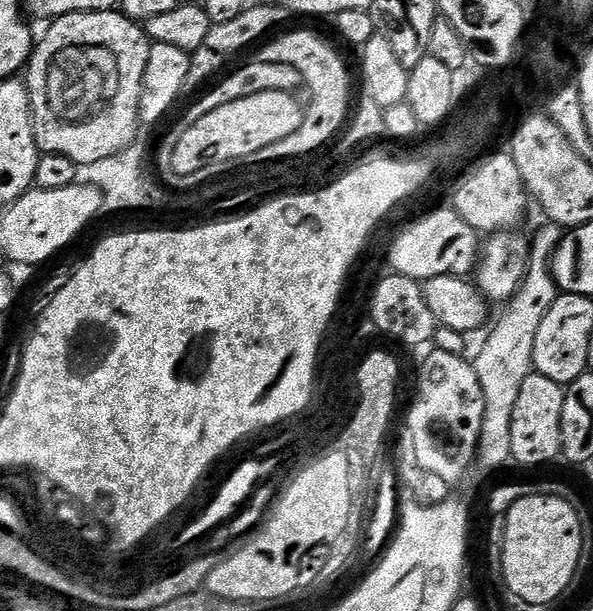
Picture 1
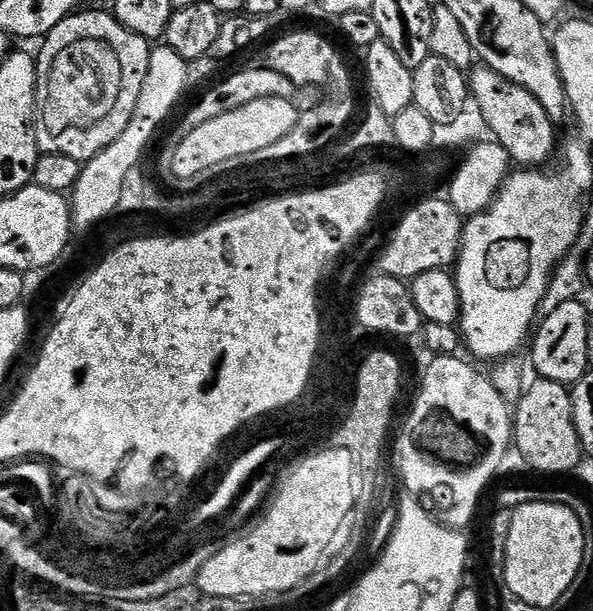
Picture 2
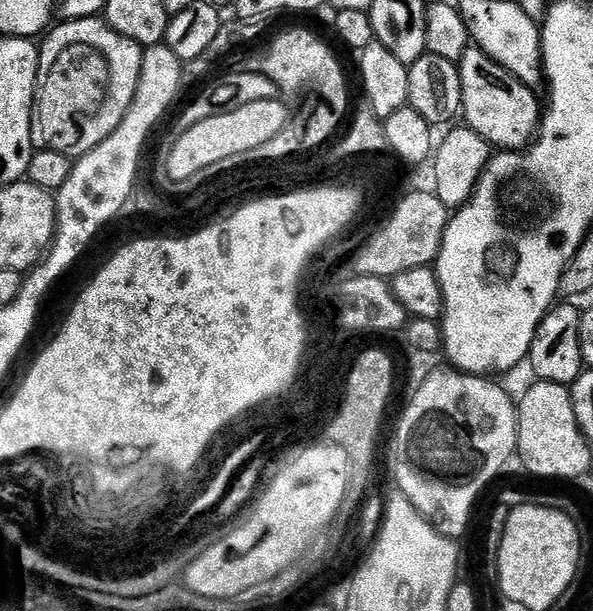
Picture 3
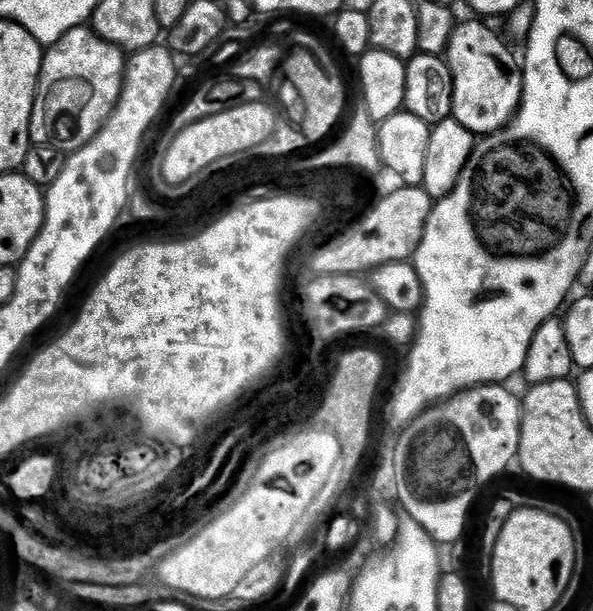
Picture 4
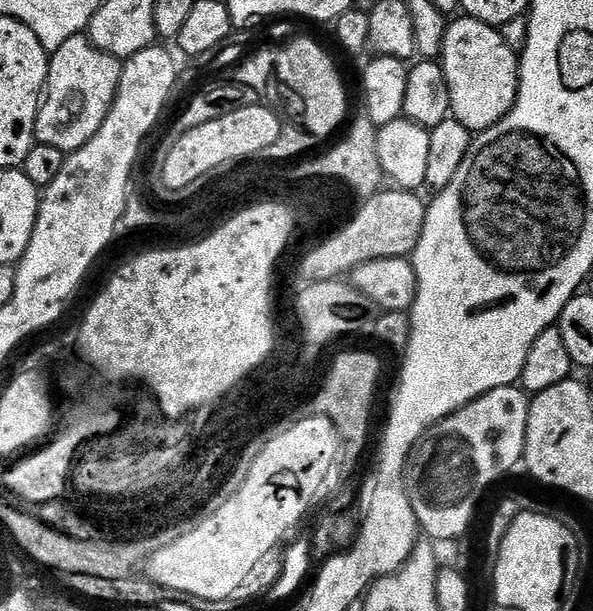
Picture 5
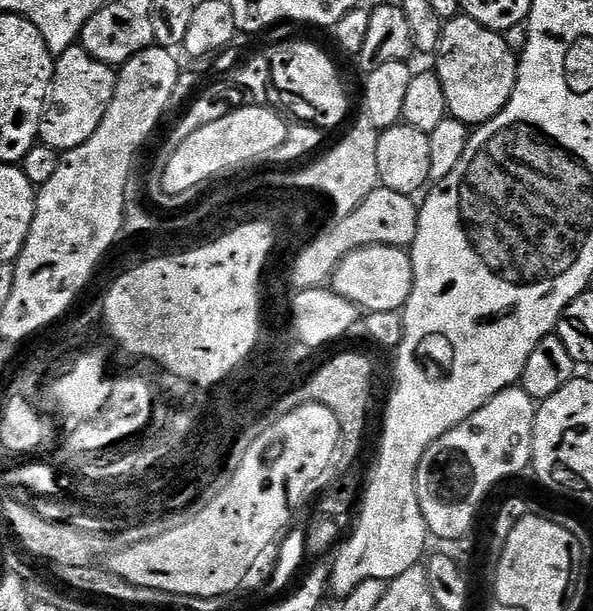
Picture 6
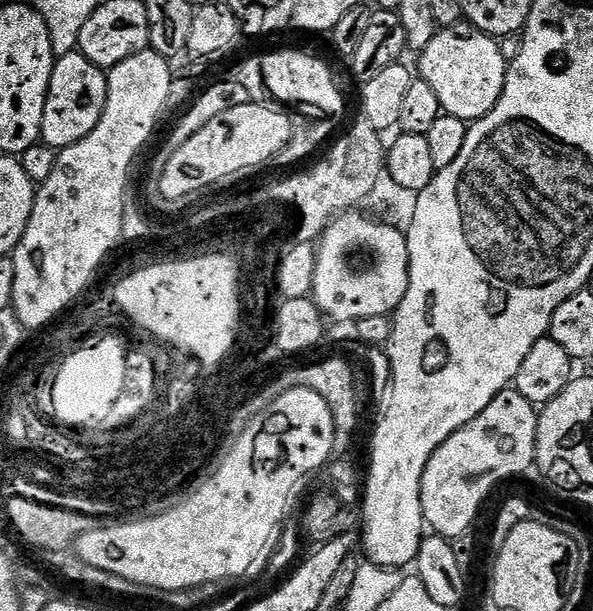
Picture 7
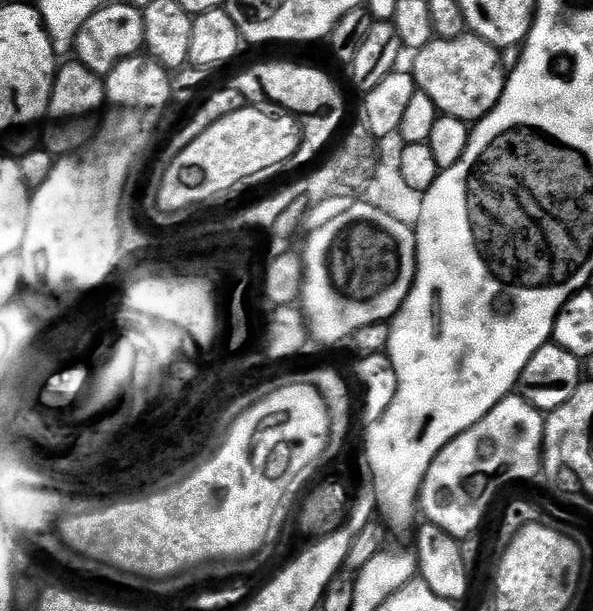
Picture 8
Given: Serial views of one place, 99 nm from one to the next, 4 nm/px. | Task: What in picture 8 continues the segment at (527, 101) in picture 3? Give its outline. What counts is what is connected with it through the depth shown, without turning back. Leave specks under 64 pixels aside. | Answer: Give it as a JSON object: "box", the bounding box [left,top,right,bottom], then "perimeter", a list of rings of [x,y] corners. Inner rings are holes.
{"box":[410,34,506,122],"perimeter":[[[465,34],[453,40],[433,38],[425,48],[419,49],[415,56],[416,61],[410,65],[411,74],[416,80],[417,89],[430,94],[437,113],[475,122],[482,119],[490,110],[494,110],[494,106],[502,98],[506,69],[500,60],[500,49],[490,42],[486,42],[480,36]]]}

